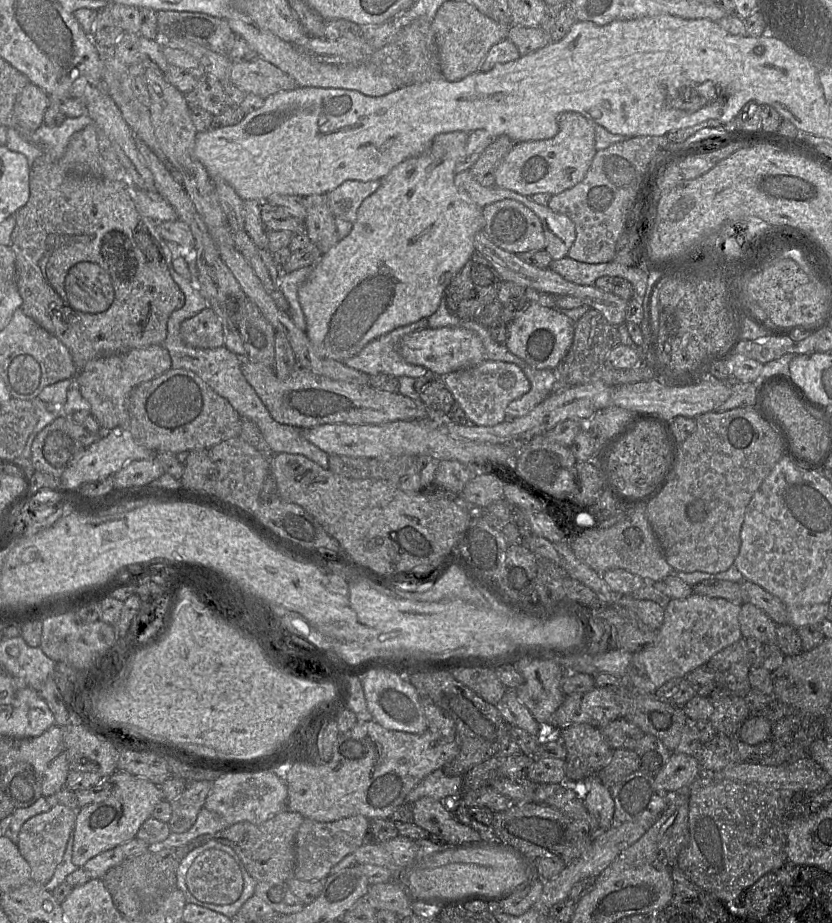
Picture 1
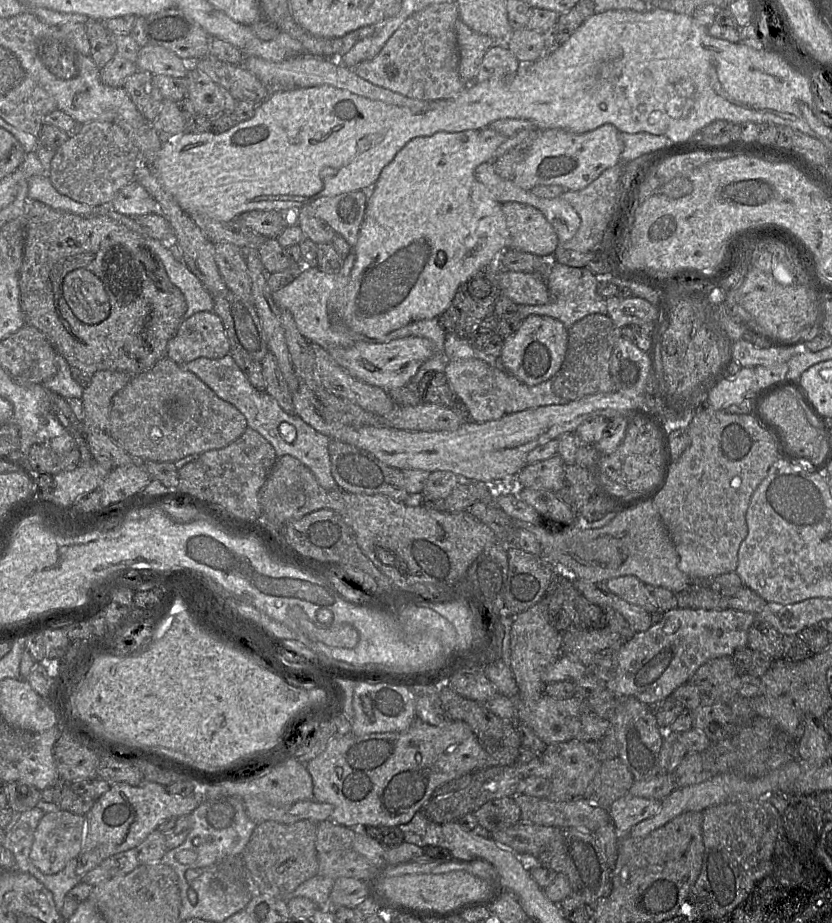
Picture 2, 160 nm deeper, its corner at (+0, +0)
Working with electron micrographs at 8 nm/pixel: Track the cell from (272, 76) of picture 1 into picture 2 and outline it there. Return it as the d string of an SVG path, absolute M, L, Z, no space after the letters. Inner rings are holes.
M456 3L427 6L407 18L372 59L351 68L362 79L401 94L424 101L447 99L466 86L459 75L459 52L455 25L459 18Z

